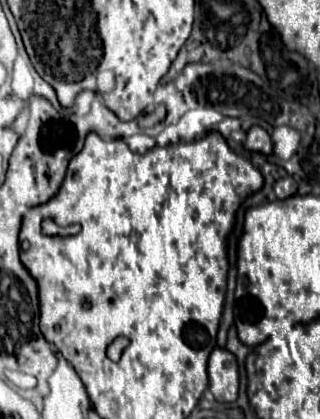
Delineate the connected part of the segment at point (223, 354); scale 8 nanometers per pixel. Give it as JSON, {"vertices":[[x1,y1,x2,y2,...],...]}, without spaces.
{"vertices":[[215,347,209,357,209,389,219,403,233,403,239,393,239,365,231,351]]}

